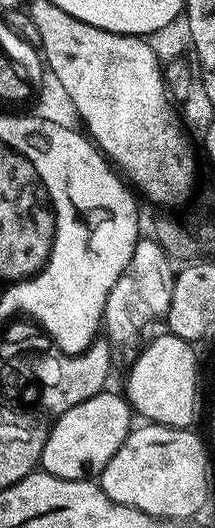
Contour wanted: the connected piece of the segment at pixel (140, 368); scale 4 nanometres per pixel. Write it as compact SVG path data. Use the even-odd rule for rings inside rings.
M170 333L156 334L137 357L137 361L126 372L127 391L125 398L131 404L131 410L136 416L144 415L144 420L159 423L162 427L192 426L195 419L195 351L190 342L182 340Z

